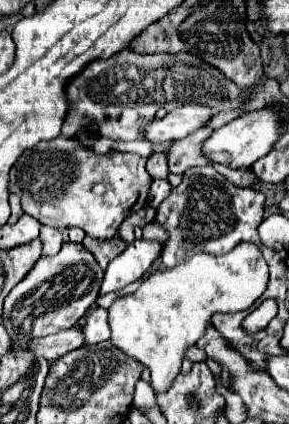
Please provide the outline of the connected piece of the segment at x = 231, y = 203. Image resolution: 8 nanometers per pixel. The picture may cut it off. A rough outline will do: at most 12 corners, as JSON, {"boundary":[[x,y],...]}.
{"boundary":[[190,167],[156,209],[174,267],[260,241],[262,193]]}

